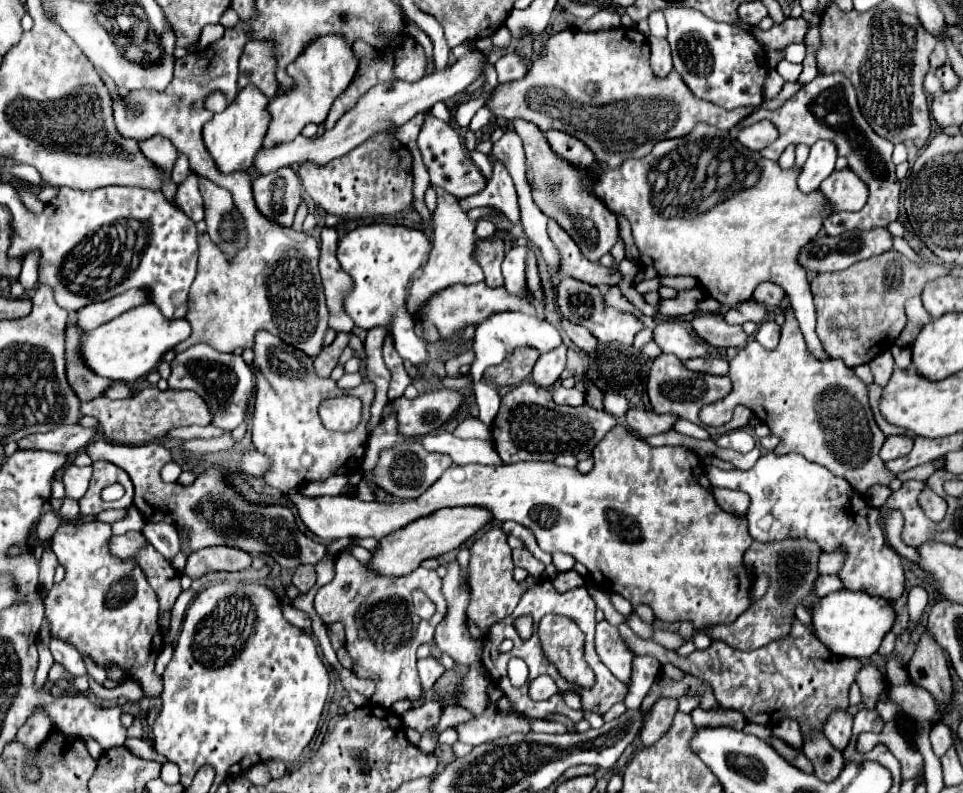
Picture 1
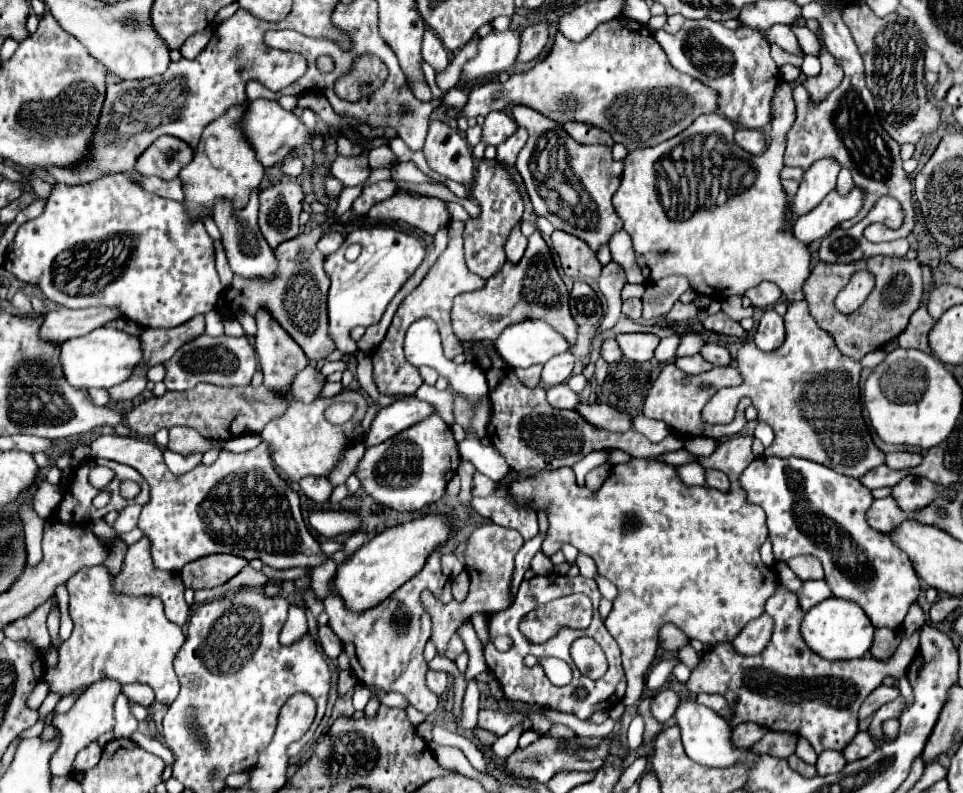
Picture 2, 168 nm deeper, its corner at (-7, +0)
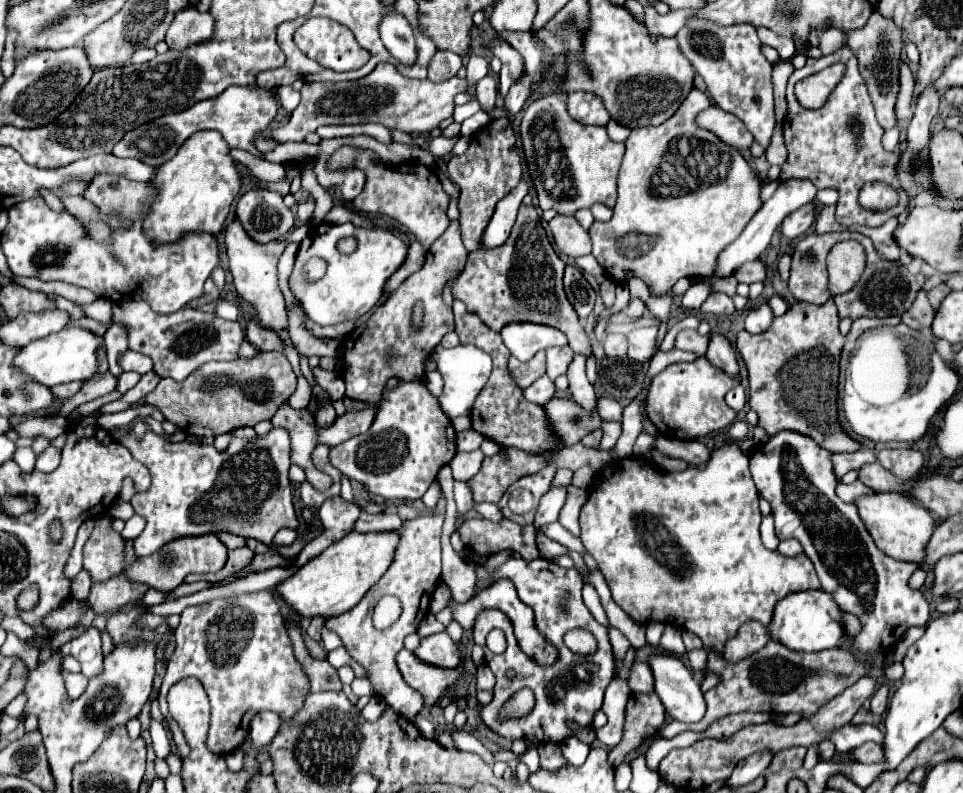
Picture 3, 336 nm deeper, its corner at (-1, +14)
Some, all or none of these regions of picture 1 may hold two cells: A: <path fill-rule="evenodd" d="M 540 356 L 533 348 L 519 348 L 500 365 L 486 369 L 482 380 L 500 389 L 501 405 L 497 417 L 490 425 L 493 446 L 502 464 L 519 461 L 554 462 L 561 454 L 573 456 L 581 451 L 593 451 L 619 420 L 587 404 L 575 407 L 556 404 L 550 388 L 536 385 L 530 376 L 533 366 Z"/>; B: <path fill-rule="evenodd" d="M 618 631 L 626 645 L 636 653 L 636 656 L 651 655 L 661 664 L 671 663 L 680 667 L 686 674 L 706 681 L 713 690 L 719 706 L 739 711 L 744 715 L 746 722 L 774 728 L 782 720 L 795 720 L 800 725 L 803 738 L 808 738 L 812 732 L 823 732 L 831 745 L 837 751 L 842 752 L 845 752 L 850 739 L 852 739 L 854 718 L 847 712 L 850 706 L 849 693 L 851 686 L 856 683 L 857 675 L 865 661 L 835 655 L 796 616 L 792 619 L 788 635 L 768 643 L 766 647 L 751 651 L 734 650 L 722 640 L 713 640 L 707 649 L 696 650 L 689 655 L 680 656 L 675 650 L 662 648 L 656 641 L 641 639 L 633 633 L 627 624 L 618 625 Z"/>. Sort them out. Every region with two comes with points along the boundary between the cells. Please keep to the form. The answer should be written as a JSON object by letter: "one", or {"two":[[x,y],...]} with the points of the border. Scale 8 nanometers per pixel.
{"A":{"two":[[528,379],[514,385],[501,390]]},"B":{"two":[[846,711],[837,708],[823,724],[823,731]]}}

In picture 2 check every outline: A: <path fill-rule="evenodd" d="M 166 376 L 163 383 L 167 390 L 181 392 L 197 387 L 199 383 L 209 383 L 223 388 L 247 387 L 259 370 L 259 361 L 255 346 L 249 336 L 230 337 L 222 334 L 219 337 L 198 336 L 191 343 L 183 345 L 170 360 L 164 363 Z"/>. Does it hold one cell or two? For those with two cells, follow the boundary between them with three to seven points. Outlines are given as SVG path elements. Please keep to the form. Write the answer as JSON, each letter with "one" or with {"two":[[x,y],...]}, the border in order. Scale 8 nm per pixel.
{"A":"one"}

